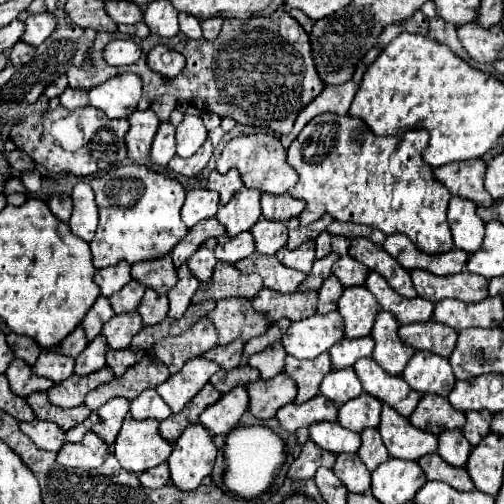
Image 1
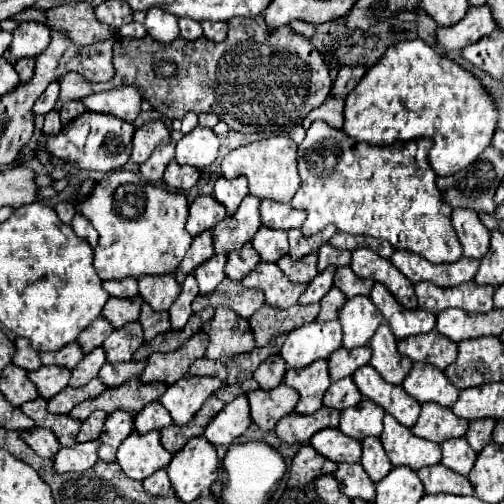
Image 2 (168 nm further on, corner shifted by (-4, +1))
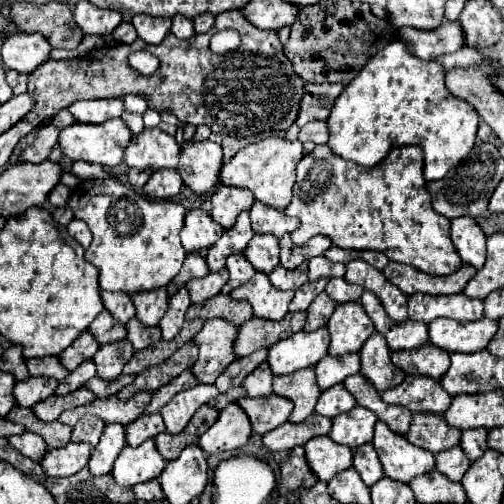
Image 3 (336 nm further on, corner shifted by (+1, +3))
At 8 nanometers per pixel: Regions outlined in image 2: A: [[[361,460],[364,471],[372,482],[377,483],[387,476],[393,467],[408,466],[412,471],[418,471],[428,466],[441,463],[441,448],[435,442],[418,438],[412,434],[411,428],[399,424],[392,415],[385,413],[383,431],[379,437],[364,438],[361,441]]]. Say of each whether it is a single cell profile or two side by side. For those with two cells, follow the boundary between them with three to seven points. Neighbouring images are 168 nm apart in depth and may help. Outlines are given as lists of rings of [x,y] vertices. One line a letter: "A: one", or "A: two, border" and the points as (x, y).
A: two, border (379, 437), (379, 442), (387, 455), (388, 461), (393, 466)

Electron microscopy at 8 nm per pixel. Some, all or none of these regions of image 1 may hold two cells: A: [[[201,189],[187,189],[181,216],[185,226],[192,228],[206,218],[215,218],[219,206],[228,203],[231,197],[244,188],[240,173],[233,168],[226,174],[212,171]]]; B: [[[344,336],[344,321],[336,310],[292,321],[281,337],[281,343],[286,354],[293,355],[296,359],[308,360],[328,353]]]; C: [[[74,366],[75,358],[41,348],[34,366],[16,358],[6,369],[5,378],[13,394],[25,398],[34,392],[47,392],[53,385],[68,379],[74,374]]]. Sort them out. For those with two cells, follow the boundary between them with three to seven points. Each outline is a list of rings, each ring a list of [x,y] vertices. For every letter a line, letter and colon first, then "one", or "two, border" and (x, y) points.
A: two, border (203, 186), (210, 188), (218, 195), (219, 205)
B: one
C: two, border (31, 366), (37, 374), (50, 378), (55, 383)

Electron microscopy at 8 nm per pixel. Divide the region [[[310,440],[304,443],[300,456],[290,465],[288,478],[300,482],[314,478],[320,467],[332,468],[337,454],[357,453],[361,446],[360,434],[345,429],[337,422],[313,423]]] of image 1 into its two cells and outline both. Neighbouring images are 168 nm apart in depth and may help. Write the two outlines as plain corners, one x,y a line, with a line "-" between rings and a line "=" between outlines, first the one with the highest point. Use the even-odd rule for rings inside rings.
337,422
313,423
310,430
310,440
321,449
331,453
357,453
361,446
360,434
345,429
=
311,440
304,443
300,456
290,465
288,469
288,478
293,482
300,482
314,478
316,470
320,467
332,468
335,464
337,454
321,449

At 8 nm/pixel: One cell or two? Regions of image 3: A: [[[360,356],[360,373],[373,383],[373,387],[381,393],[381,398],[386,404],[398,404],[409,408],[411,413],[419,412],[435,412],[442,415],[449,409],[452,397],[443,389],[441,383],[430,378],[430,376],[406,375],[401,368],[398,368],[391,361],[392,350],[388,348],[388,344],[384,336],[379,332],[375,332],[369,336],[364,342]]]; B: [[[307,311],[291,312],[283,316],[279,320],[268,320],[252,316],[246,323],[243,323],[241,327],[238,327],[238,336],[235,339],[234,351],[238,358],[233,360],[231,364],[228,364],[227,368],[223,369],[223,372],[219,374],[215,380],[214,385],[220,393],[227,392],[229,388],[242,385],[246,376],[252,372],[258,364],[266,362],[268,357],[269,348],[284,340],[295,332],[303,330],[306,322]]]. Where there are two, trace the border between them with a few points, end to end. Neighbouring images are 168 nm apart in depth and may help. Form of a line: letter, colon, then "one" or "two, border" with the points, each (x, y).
A: two, border (406, 375), (397, 385), (388, 387), (381, 393)
B: two, border (268, 349), (261, 347), (249, 355), (238, 357)

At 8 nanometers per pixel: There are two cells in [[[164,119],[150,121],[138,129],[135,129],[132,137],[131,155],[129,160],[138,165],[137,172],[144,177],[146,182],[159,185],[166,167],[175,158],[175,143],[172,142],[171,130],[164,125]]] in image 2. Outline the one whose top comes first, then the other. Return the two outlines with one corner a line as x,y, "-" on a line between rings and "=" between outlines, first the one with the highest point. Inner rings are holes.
164,119
150,121
135,129
132,137
131,155
129,160
136,165
142,165
154,153
157,146
172,142
171,130
164,125
=
175,143
157,146
154,153
138,166
137,172
144,177
146,182
159,185
162,184
162,178
166,167
171,160
175,158

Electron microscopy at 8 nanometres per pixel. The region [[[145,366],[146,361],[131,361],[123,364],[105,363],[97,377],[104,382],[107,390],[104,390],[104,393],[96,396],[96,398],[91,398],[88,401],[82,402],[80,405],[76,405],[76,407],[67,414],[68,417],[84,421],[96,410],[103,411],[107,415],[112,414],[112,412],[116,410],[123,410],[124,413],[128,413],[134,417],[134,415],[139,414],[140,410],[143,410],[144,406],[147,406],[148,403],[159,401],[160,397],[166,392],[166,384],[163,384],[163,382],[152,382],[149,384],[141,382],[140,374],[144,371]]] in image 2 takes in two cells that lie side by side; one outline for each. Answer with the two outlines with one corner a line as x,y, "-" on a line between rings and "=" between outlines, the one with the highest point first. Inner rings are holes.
131,361
123,364
105,363
97,377
104,382
107,388
116,388
117,386
124,385
124,382
127,380
140,377
145,366
146,361
=
135,377
124,382
122,386
107,388
96,398
76,405
67,415
76,420
84,421
96,410
103,411
107,415
116,410
123,410
124,413
134,417
148,403
159,401
166,389
166,384
163,382
144,384
140,381
140,377

